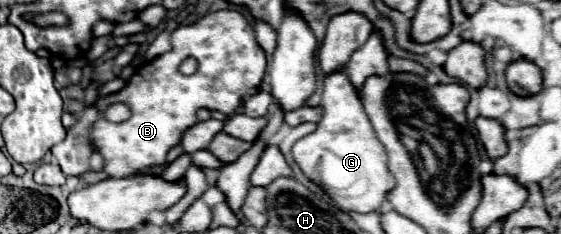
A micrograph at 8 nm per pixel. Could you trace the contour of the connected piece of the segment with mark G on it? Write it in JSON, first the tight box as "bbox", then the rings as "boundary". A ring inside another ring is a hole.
{"bbox":[294,70,394,212],"boundary":[[[346,70],[324,76],[322,106],[324,116],[320,118],[316,132],[304,136],[294,144],[294,160],[310,180],[314,180],[328,192],[338,208],[348,212],[380,210],[386,192],[394,188],[394,178],[386,166],[384,146],[378,142],[372,130],[372,124],[362,108],[358,90],[348,80]]]}

